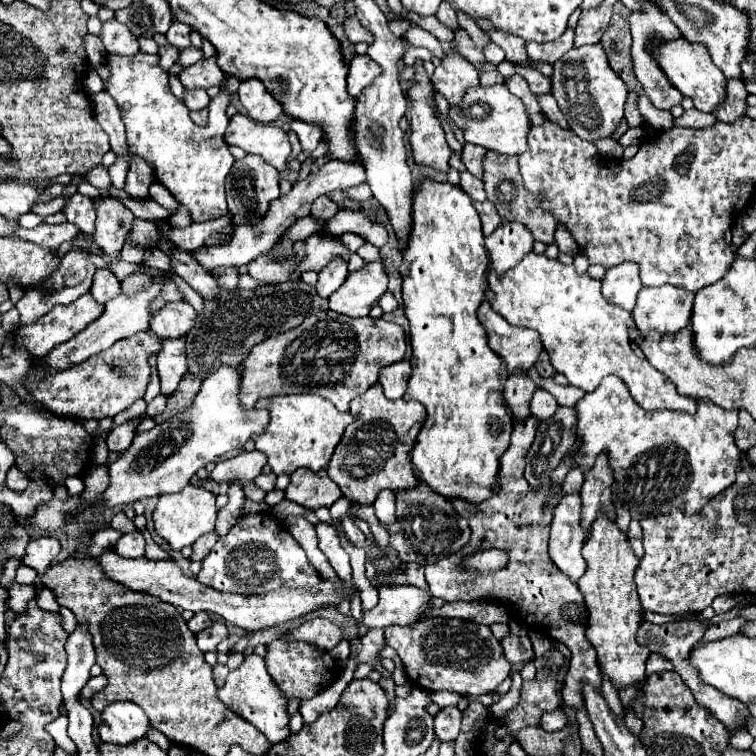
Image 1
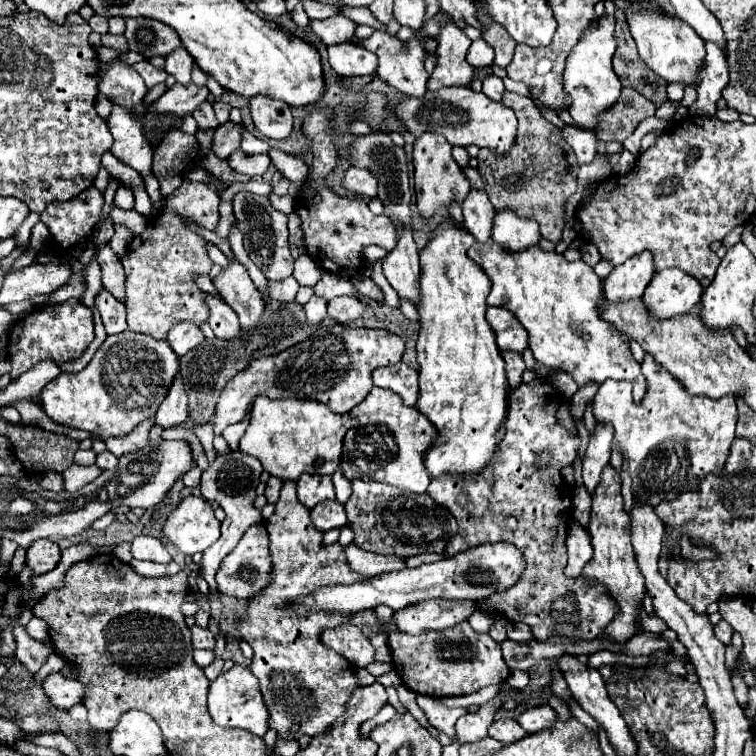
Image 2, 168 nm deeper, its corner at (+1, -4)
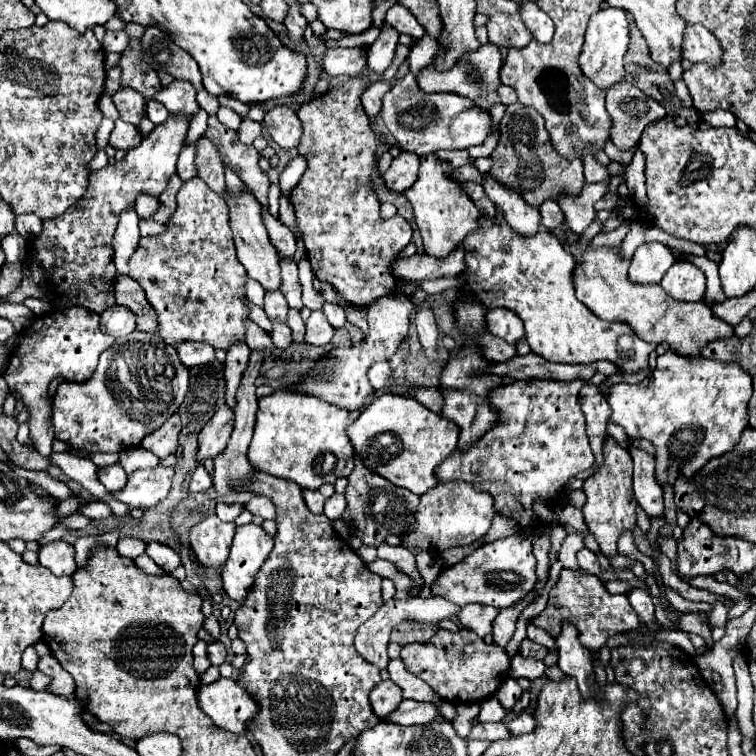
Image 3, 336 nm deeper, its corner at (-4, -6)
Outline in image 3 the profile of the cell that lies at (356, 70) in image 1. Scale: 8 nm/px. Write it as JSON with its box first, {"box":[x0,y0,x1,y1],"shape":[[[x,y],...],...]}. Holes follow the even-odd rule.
{"box":[323,47,367,77],"shape":[[[363,47],[327,49],[323,57],[323,69],[331,77],[359,77],[367,69],[367,53]]]}

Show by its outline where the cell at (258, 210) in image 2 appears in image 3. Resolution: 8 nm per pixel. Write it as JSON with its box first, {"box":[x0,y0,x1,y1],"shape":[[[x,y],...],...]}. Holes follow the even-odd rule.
{"box":[279,257,301,309],"shape":[[[279,257],[279,265],[281,265],[281,287],[279,291],[285,295],[287,303],[295,309],[301,309],[301,283],[297,277],[297,263],[295,259],[283,259]]]}

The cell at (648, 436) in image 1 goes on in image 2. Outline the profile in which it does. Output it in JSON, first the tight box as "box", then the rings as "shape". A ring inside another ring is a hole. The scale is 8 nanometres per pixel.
{"box":[594,354,738,507],"shape":[[[646,354],[641,371],[648,381],[648,391],[640,405],[634,403],[630,383],[606,379],[594,397],[594,417],[600,423],[610,423],[616,429],[616,441],[628,457],[632,475],[632,493],[636,501],[656,507],[664,499],[698,487],[706,473],[720,471],[738,421],[737,400],[734,395],[722,399],[694,397],[686,393],[678,379],[670,377],[658,361]],[[696,475],[696,479],[694,479]]]}

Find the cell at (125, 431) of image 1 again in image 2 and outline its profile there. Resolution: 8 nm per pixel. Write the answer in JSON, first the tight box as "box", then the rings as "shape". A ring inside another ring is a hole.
{"box":[96,451,118,471],"shape":[[[104,451],[96,457],[96,467],[100,467],[102,471],[108,471],[108,469],[114,469],[118,465],[118,459],[110,453],[110,451]]]}

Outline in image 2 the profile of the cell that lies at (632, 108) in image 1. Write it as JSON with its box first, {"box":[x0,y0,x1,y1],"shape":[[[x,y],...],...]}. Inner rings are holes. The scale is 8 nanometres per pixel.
{"box":[596,87,656,143],"shape":[[[624,87],[620,99],[606,111],[598,113],[598,127],[596,127],[596,135],[610,143],[622,143],[636,127],[642,119],[652,117],[656,113],[656,105],[652,101],[648,101],[644,95],[640,95],[638,91]]]}

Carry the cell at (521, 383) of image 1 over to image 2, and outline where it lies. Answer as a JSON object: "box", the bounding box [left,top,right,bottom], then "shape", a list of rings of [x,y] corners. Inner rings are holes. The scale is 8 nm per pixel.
{"box":[502,351,526,389],"shape":[[[502,351],[502,359],[506,363],[508,383],[510,383],[512,389],[516,389],[522,383],[522,373],[526,369],[526,365],[522,361],[522,355],[520,353],[514,353],[514,351]]]}

